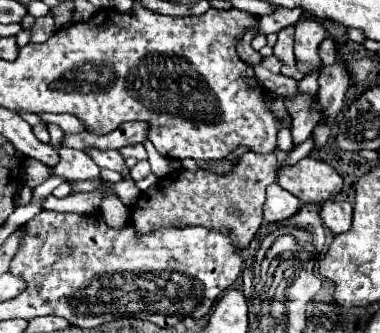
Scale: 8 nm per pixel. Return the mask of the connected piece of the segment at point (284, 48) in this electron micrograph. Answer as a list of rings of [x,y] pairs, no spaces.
[[[289,25],[285,29],[281,29],[279,33],[279,39],[273,47],[275,55],[281,59],[283,65],[295,65],[295,55],[293,55],[293,35],[295,35],[295,27]]]

